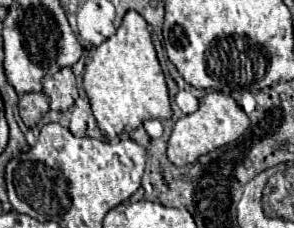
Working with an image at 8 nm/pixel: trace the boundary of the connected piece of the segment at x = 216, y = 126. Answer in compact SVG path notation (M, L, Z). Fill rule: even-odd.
M211 90L209 94L201 98L197 112L187 114L175 122L171 138L169 138L169 146L167 146L167 156L175 166L193 164L199 156L237 140L249 128L249 124L251 122L247 114L241 110L241 106L231 96Z

